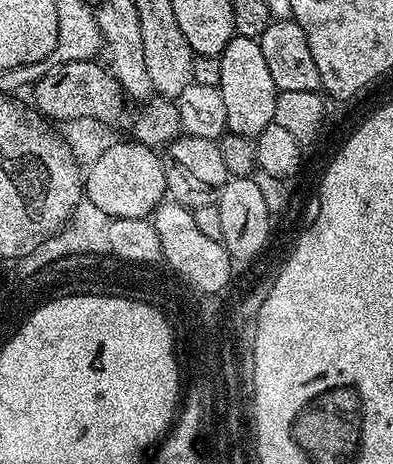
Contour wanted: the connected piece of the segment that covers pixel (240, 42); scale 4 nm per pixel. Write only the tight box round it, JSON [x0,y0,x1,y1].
[218,34,278,138]

